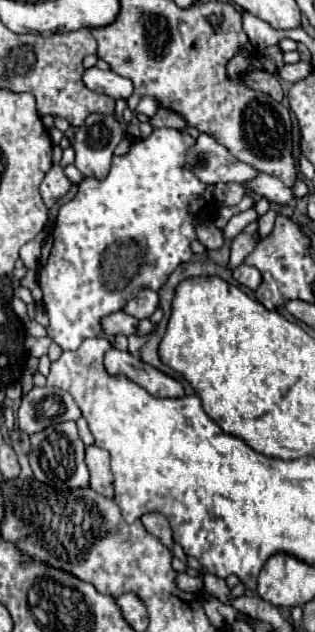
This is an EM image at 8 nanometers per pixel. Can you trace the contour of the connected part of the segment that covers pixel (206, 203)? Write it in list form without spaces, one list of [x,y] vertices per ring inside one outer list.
[[[161,127],[161,129],[153,129],[153,133],[147,137],[147,139],[137,139],[131,143],[129,151],[125,155],[115,155],[113,157],[113,163],[111,163],[111,171],[105,179],[83,179],[83,183],[79,185],[79,191],[75,193],[75,197],[67,203],[63,203],[59,207],[59,215],[57,215],[57,223],[55,223],[55,229],[53,233],[49,235],[49,239],[45,241],[43,245],[43,253],[41,253],[41,259],[39,259],[39,285],[43,289],[43,303],[45,303],[45,309],[47,309],[47,315],[49,315],[49,327],[47,327],[47,335],[61,345],[61,349],[77,349],[81,345],[83,339],[87,337],[97,337],[103,333],[103,325],[101,325],[101,319],[115,313],[115,311],[121,311],[127,301],[135,299],[139,291],[151,287],[151,289],[161,289],[163,283],[167,281],[167,275],[171,275],[181,263],[189,261],[193,257],[193,251],[191,251],[191,243],[197,239],[197,231],[195,231],[195,223],[193,223],[193,217],[199,217],[201,220],[205,220],[205,209],[207,209],[207,217],[209,215],[217,215],[217,201],[215,201],[215,185],[207,185],[203,181],[199,181],[199,177],[189,171],[185,167],[185,155],[187,151],[195,145],[195,139],[191,135],[187,135],[185,131],[179,131],[179,129],[169,129],[169,127]]]

